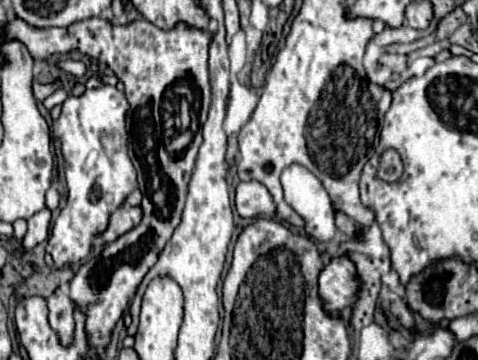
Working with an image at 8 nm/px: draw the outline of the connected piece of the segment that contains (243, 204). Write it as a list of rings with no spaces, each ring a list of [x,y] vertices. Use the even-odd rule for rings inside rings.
[[[241,181],[237,185],[235,205],[237,205],[237,213],[243,219],[263,217],[263,215],[267,215],[267,211],[275,211],[275,203],[273,203],[271,193],[259,181],[247,181],[247,183]]]

